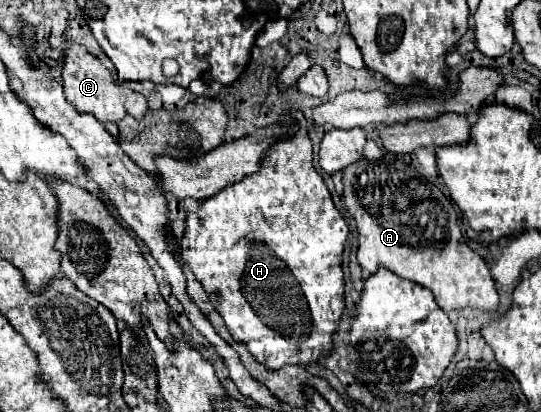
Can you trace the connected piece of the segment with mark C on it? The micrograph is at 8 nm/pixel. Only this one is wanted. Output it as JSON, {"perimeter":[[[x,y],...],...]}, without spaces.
{"perimeter":[[[73,44],[65,50],[63,58],[63,90],[65,98],[81,112],[91,112],[101,122],[119,122],[125,114],[131,114],[133,118],[141,118],[147,112],[147,100],[143,94],[133,92],[129,88],[123,88],[115,84],[111,72],[85,50],[81,44]]]}

